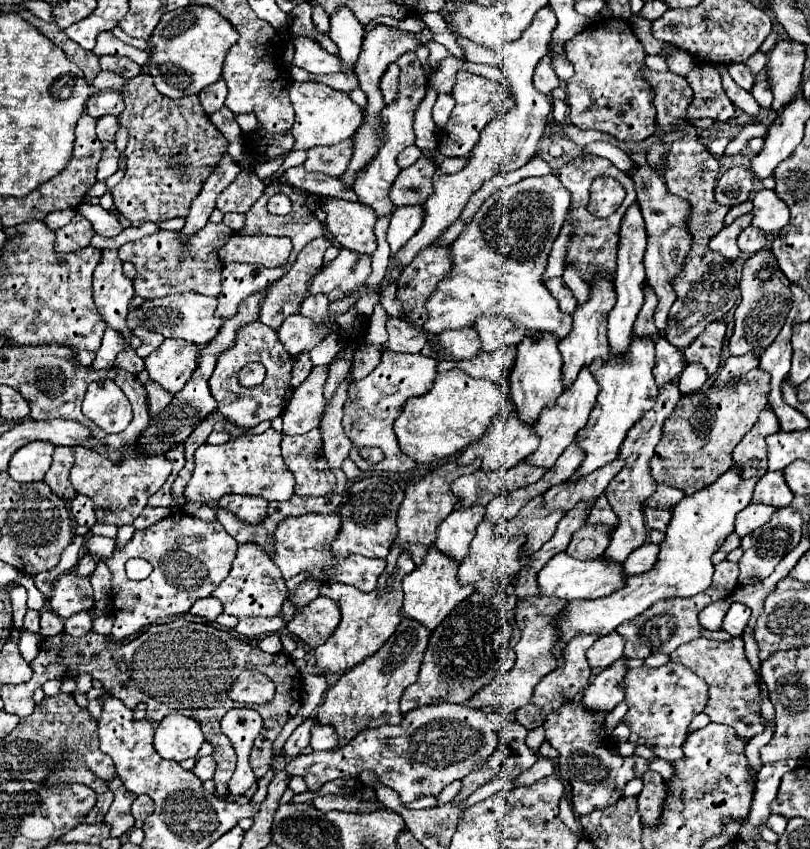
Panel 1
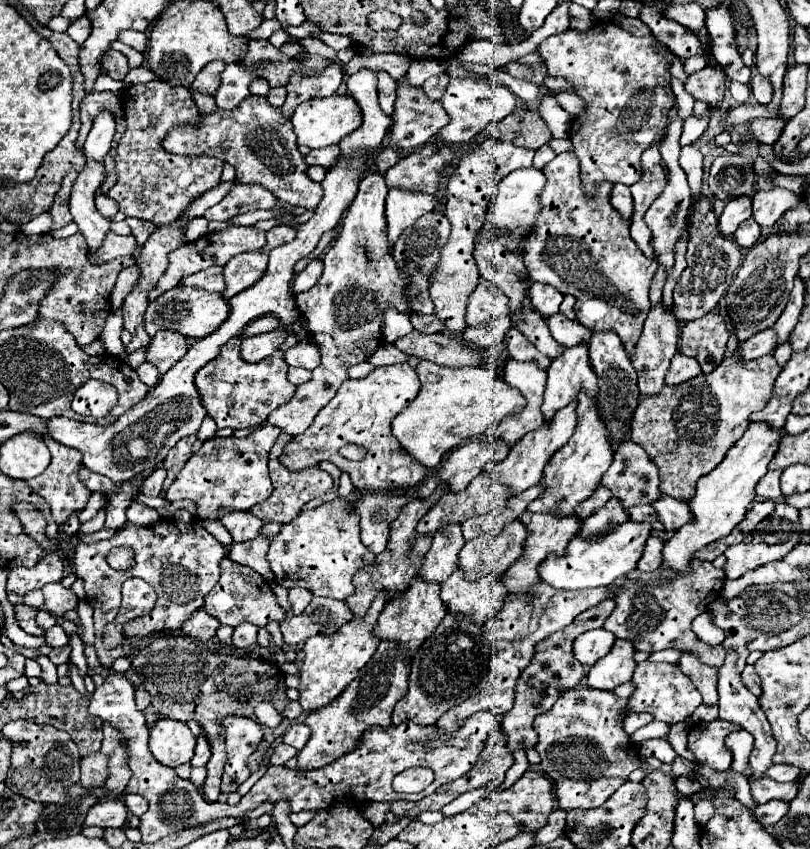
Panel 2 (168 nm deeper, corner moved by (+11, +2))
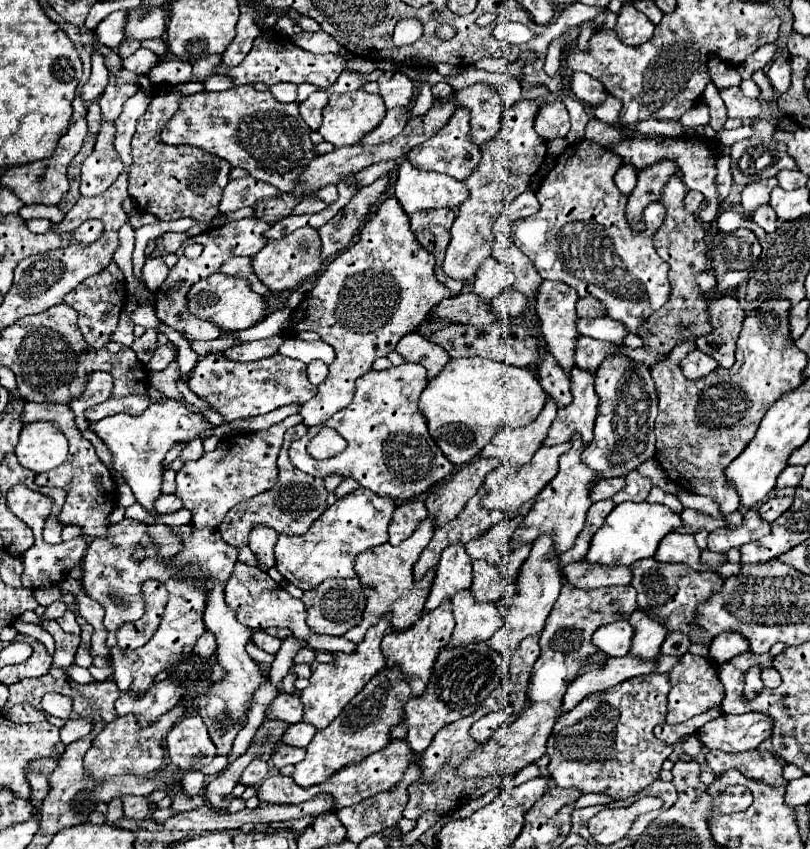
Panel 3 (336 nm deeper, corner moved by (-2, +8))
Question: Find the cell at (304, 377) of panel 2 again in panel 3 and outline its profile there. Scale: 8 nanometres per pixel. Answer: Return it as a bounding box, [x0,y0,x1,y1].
[307,360,328,386]

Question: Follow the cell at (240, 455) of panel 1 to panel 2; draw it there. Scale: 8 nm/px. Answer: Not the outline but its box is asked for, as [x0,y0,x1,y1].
[164,422,282,520]

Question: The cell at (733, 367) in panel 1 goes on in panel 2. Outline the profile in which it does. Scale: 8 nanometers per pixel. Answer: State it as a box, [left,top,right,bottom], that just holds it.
[740,328,778,360]

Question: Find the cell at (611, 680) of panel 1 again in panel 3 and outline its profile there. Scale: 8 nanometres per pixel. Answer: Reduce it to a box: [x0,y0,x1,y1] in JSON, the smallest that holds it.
[629,612,667,662]

